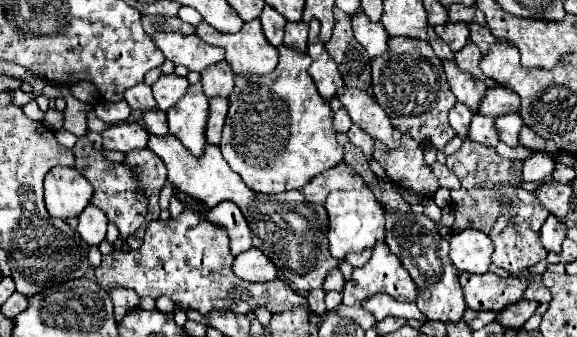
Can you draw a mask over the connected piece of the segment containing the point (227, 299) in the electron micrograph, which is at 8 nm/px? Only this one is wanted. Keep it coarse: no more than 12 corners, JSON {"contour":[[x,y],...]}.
{"contour":[[191,208],[113,250],[95,276],[207,314],[307,298],[231,270],[229,236]]}

